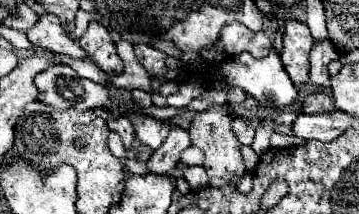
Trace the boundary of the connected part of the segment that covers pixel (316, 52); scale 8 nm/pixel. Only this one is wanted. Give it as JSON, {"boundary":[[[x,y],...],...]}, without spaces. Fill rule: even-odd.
{"boundary":[[[330,38],[314,42],[312,52],[310,52],[310,82],[316,86],[328,88],[330,86],[328,64],[338,58],[340,58],[340,54],[336,52],[336,46]]]}

